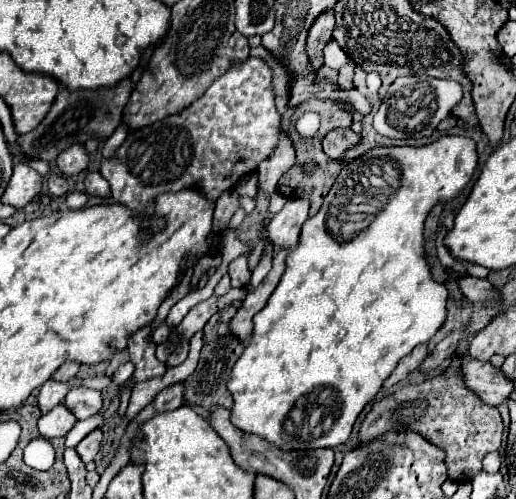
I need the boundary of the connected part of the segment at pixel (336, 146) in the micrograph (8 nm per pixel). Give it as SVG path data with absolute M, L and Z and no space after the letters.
M334 129L322 141L324 153L330 159L340 159L348 149L356 147L358 143L360 143L360 135L356 135L352 129Z

